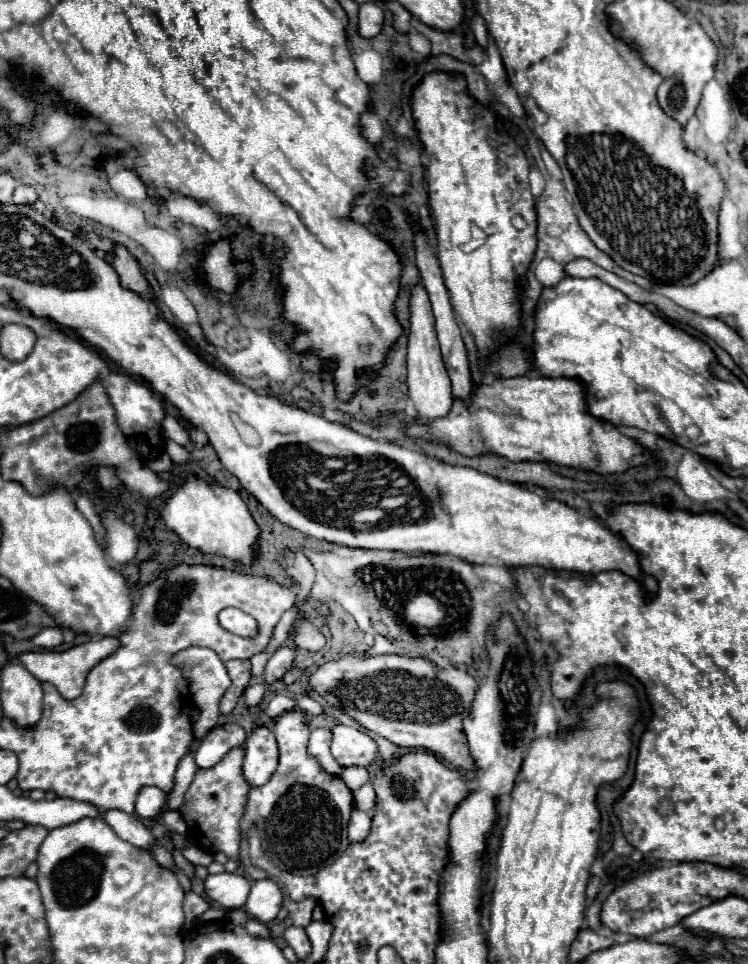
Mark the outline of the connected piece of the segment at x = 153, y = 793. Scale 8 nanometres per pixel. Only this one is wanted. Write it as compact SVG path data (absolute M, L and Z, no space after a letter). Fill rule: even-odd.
M147 786L139 790L135 802L135 814L141 818L157 818L167 802L167 794L155 786Z

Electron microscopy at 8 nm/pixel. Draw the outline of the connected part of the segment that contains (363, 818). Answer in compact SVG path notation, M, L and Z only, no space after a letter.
M353 808L351 820L349 820L349 842L363 842L371 830L371 818L367 812L361 812Z

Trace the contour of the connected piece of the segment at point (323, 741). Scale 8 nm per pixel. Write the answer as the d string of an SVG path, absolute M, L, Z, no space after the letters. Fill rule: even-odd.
M315 728L311 732L311 738L309 738L309 752L311 752L311 756L315 756L323 764L323 768L327 772L341 774L343 768L333 758L329 746L331 746L331 730L329 728Z

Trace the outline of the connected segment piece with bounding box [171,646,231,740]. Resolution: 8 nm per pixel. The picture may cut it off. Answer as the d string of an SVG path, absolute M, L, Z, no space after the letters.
M185 648L181 652L177 652L173 658L171 658L171 664L175 664L183 676L187 678L189 682L189 690L191 690L191 698L195 702L195 706L201 710L201 716L199 720L193 724L193 736L197 740L201 740L211 728L217 726L217 718L219 718L219 700L223 698L225 690L229 688L231 680L229 680L229 674L225 670L225 664L221 662L221 658L211 650L211 648Z

